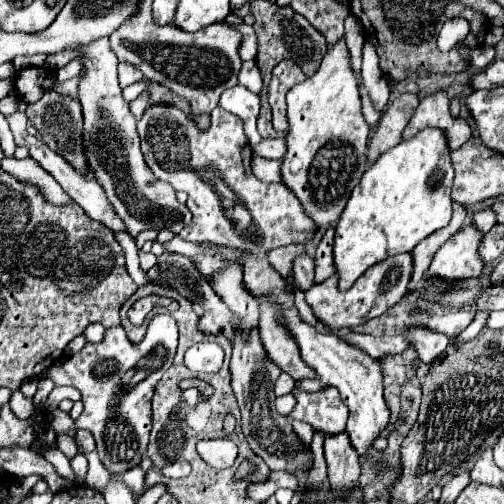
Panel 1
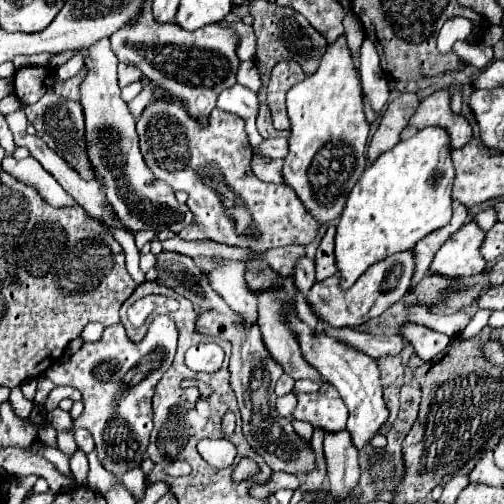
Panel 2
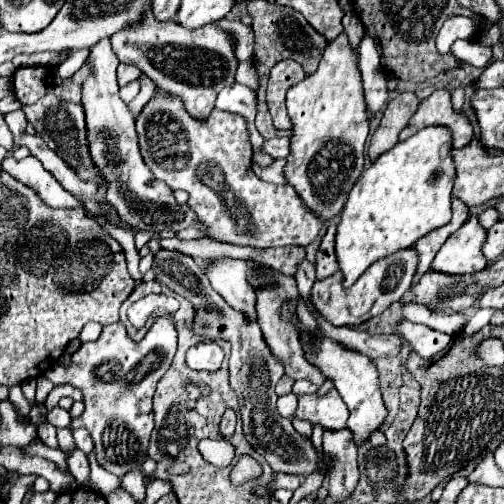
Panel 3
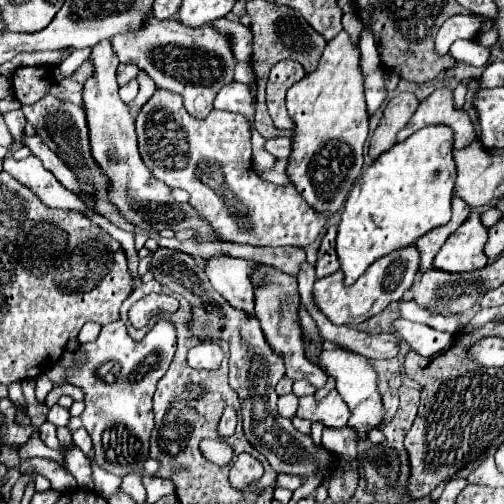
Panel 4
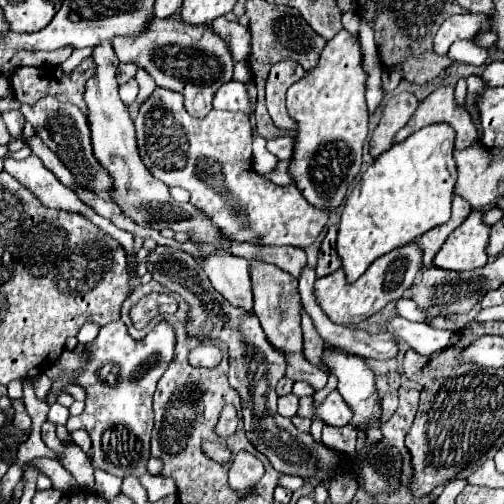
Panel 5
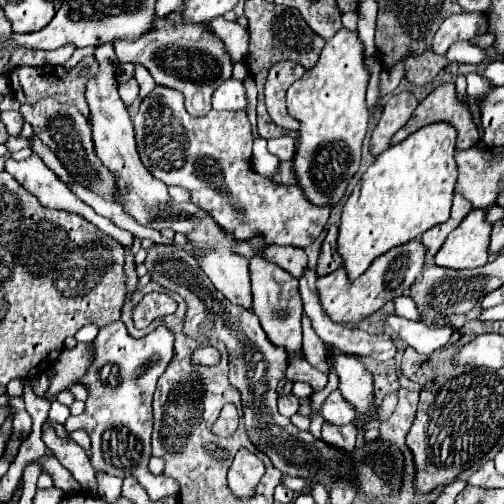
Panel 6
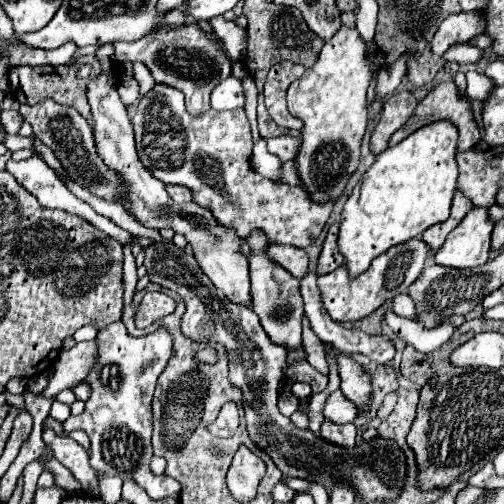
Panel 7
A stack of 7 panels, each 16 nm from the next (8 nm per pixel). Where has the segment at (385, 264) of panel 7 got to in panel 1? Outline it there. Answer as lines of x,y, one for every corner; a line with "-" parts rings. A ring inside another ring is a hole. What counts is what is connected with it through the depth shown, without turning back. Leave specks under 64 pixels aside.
410,252
396,254
396,256
390,256
388,260
382,260
380,264
374,264
372,268
368,268
368,272
364,272
354,282
354,286
346,292
338,290
336,274
332,278
328,278
324,284
314,284
306,292
306,302
314,310
314,316
320,322
328,324
330,328
354,328
354,326
364,324
370,318
380,316
390,306
394,306
406,294
410,278
412,278
412,254

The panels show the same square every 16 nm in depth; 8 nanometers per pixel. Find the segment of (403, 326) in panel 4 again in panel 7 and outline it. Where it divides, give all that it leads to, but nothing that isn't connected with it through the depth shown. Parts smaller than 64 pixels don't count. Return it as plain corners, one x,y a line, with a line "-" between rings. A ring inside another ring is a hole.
390,310
384,314
384,320
400,340
414,346
420,352
432,352
432,350
440,348
444,342
450,340
452,332
456,330
456,326
452,322
444,322
444,324
428,330
420,322
402,318

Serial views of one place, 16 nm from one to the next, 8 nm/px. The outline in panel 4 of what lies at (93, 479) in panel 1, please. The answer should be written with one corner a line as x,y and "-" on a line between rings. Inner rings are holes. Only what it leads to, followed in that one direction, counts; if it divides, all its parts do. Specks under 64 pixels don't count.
92,464
92,474
94,474
94,486
96,486
96,492
100,494
100,496
104,496
106,500
108,498
112,498
112,494
116,494
118,490
120,490
120,484
122,484
122,480
118,478
118,476
112,476
110,472
104,472
102,468
96,468
94,464

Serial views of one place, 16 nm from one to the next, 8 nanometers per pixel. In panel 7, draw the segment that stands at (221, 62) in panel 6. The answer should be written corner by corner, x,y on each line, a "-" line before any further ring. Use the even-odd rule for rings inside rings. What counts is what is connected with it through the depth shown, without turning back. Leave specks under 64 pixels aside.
180,26
176,30
160,30
156,34
144,36
138,42
118,42
114,44
116,60
118,62
144,62
156,82
164,82
168,86
178,88
186,96
186,110
190,114
202,114
210,108
210,92
212,88
226,78
232,68
226,60
224,52
220,50
220,44
212,38
208,38
198,26

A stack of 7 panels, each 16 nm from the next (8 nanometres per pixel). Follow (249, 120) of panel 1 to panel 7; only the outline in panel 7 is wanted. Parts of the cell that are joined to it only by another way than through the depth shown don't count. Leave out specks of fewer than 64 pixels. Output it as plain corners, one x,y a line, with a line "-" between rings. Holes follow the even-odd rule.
232,74
224,78
214,90
212,90
212,108
216,110
232,110
232,108
242,108
244,106
244,94
240,80
-
260,140
256,146
254,146
254,158
252,158
252,166
256,172
264,174
268,180
274,180
278,182
278,178
282,176
282,162
278,156
270,154
266,150
266,142

